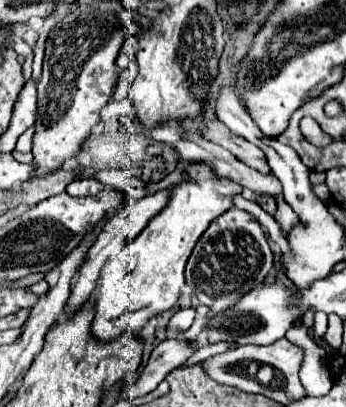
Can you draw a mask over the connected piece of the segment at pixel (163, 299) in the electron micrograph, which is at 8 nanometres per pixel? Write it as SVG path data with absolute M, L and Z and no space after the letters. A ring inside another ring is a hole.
M188 165L188 175L190 181L182 181L174 187L170 203L164 207L164 211L160 211L146 227L146 231L142 231L142 235L134 237L130 243L126 243L126 247L110 257L106 261L106 265L100 271L98 277L98 287L96 287L96 307L94 307L94 321L92 321L92 337L108 343L112 339L118 339L122 333L132 331L132 333L140 333L142 327L148 323L150 317L160 315L164 311L170 311L178 299L180 299L180 291L184 287L184 267L186 261L192 253L192 247L196 245L198 237L206 231L206 227L224 211L228 211L232 207L232 195L240 193L242 187L236 185L234 181L228 179L216 179L216 175L202 165Z

